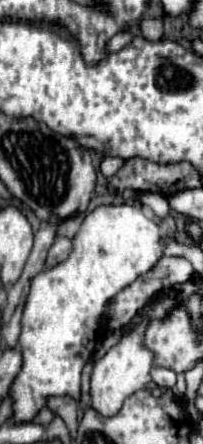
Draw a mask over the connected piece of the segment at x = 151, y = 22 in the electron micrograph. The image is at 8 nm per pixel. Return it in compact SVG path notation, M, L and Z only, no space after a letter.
M144 19L140 23L140 29L142 35L146 35L146 39L158 39L158 35L162 33L162 25L164 25L162 19Z

